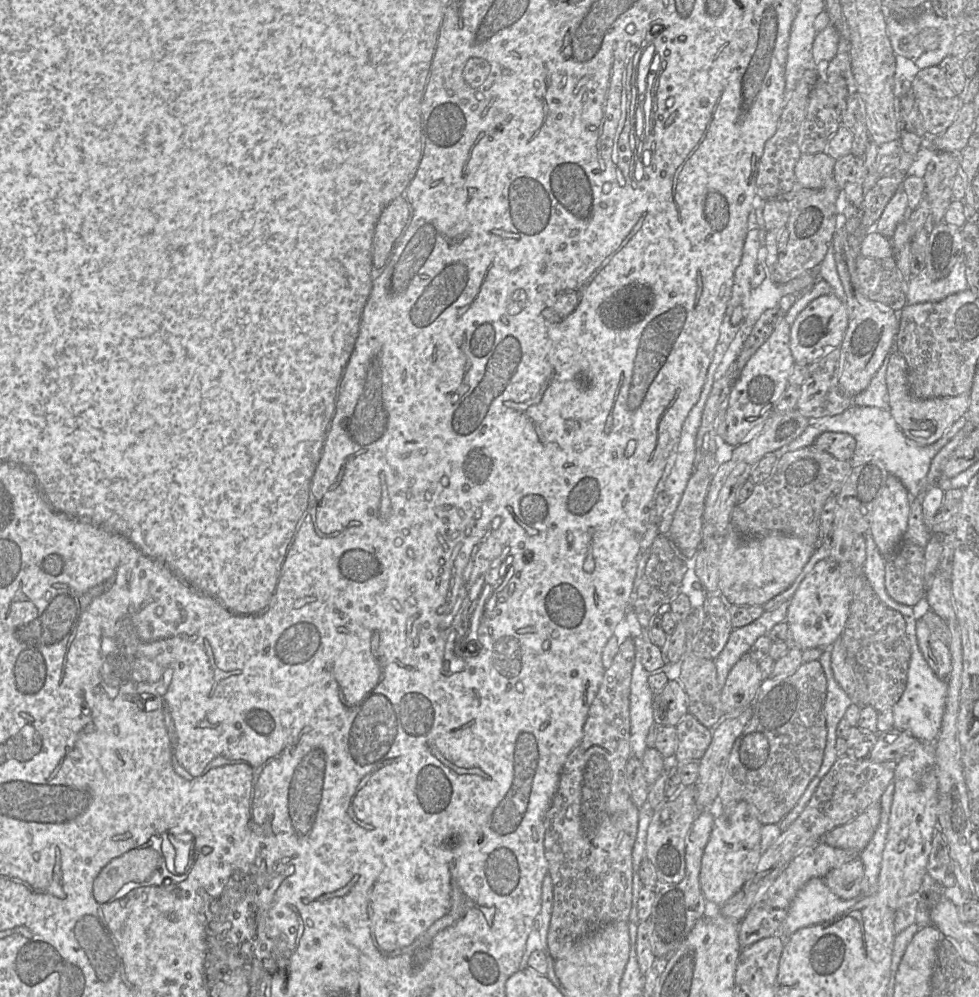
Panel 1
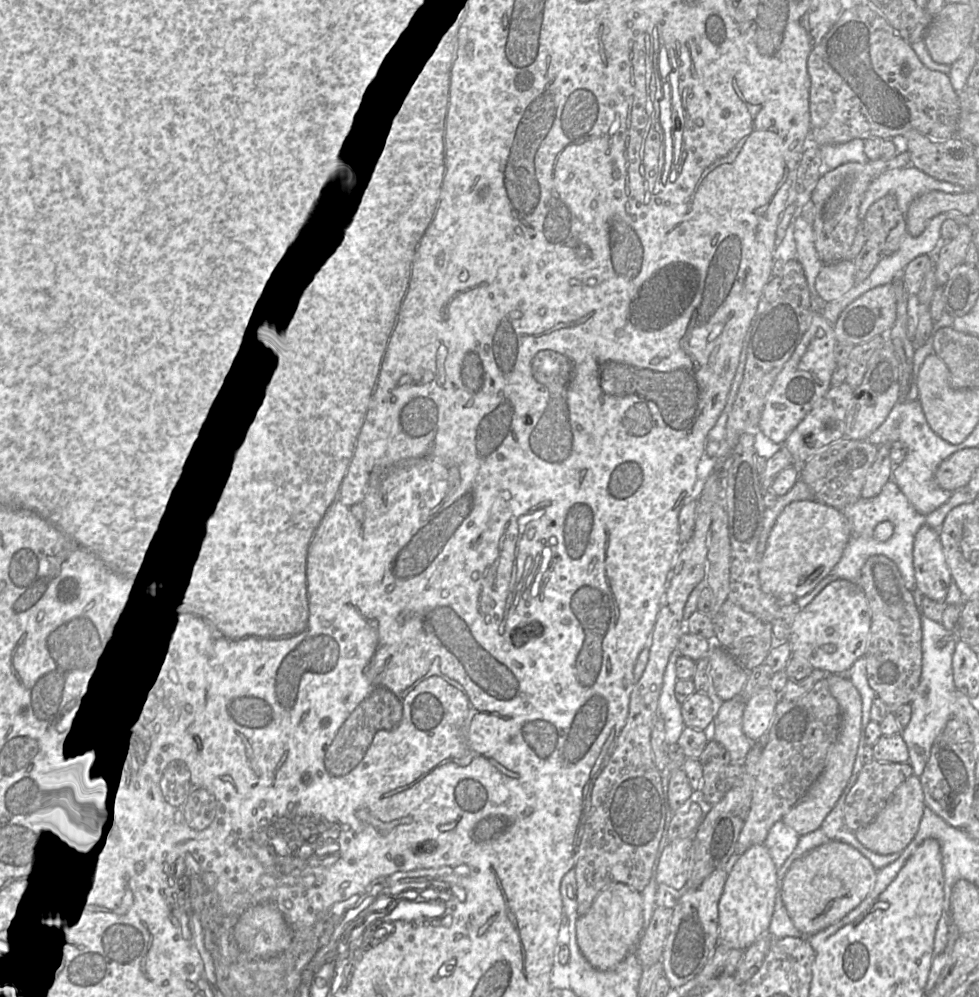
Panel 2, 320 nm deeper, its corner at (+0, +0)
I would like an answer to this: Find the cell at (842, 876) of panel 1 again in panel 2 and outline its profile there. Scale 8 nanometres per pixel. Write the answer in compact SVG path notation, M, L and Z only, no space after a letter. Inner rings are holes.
M830 840L795 860L779 888L782 902L794 924L804 935L813 935L838 922L857 907L871 890L877 870L851 845Z

